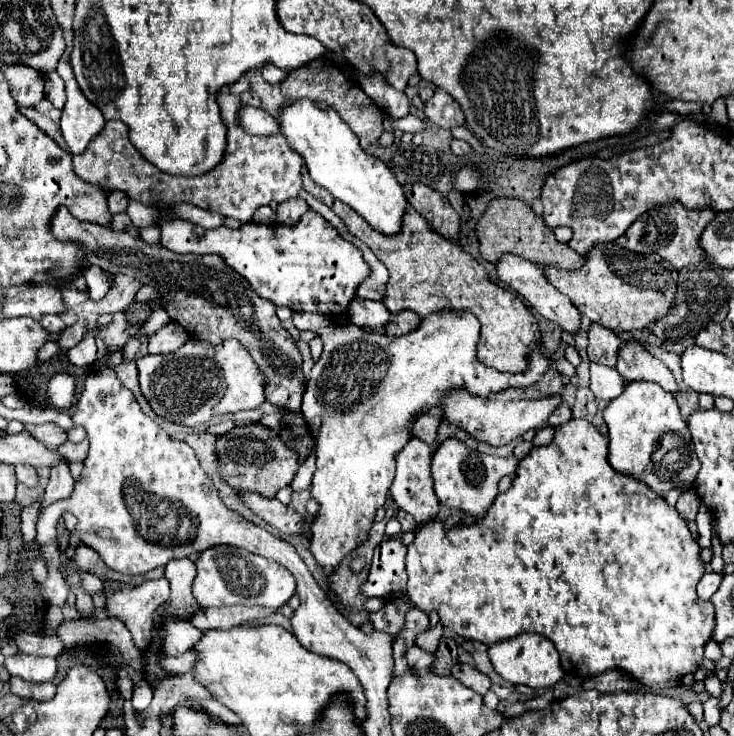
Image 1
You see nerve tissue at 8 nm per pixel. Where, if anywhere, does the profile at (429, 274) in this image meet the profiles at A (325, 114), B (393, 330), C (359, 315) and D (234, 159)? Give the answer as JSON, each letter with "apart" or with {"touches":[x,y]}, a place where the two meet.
{"A":{"touches":[364,218]},"B":{"touches":[408,310]},"C":{"touches":[386,308]},"D":{"touches":[362,242]}}

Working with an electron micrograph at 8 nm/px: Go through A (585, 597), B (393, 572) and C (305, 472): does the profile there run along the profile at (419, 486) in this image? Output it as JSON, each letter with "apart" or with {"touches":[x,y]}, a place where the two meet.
{"A":{"touches":[427,522]},"B":"apart","C":"apart"}

